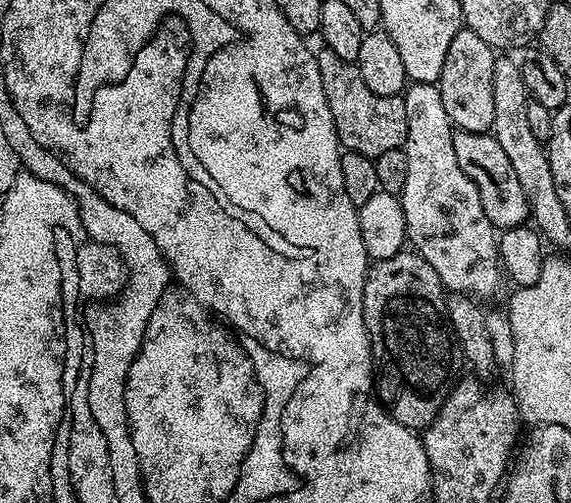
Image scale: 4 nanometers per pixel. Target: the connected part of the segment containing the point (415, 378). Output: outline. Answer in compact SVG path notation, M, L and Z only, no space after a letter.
M401 251L398 255L390 255L390 259L372 261L364 284L362 307L368 342L372 348L372 380L376 400L395 421L408 429L427 429L448 397L446 386L457 376L456 368L464 361L460 342L448 318L448 297L444 284L438 279L438 271L434 271L434 267L430 267L430 263L426 263L426 259L415 251Z

